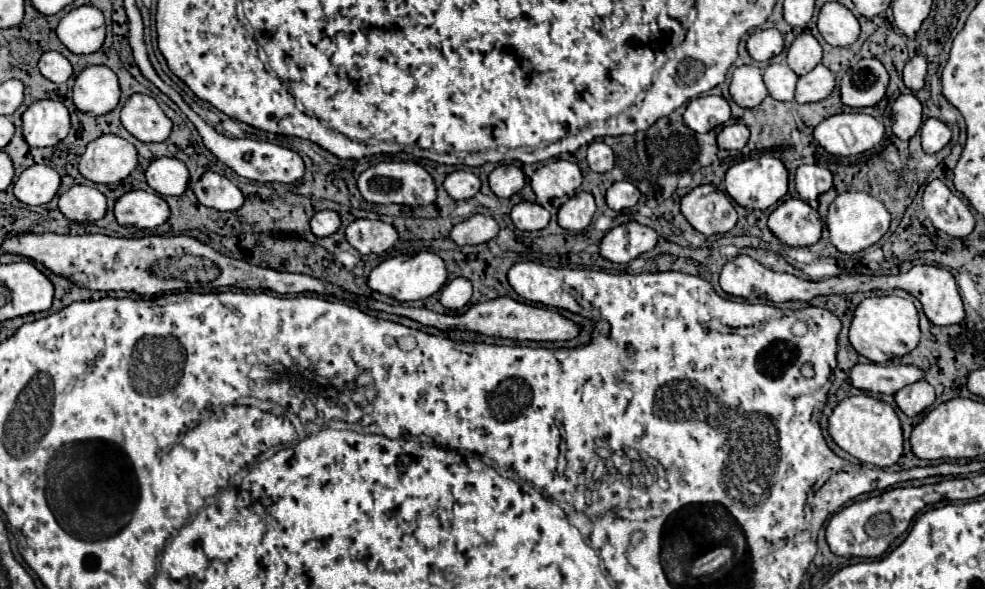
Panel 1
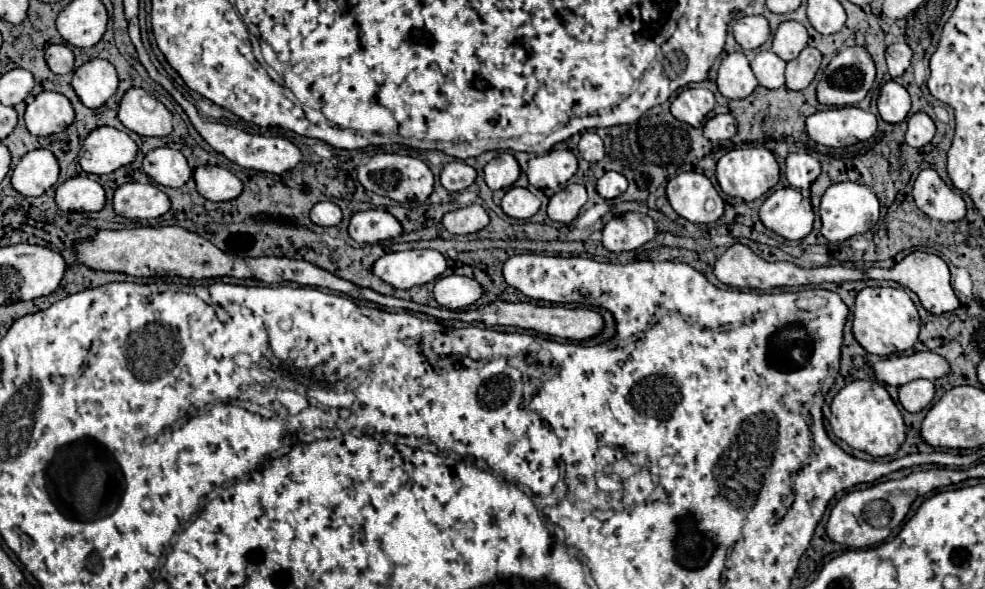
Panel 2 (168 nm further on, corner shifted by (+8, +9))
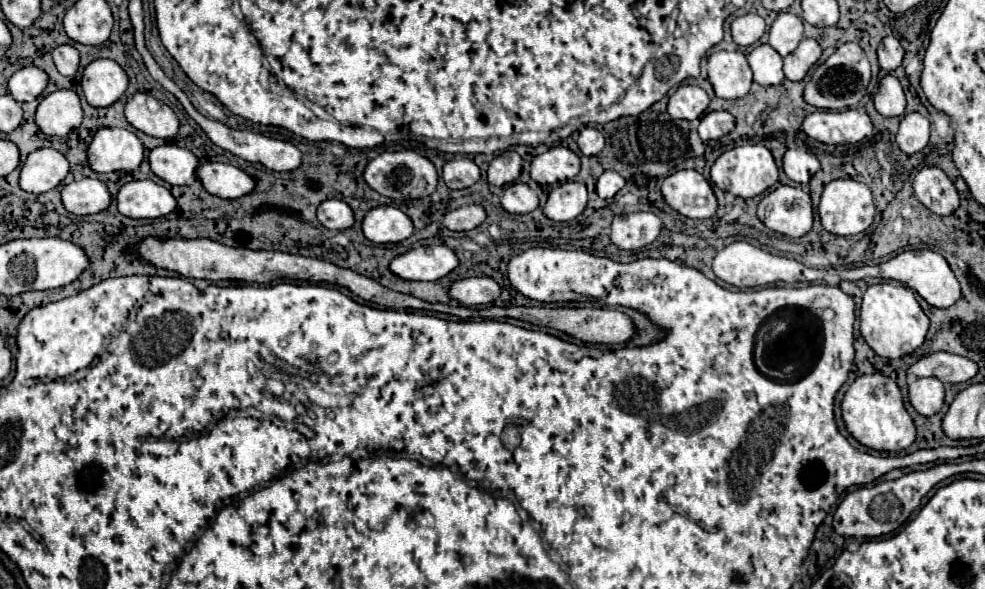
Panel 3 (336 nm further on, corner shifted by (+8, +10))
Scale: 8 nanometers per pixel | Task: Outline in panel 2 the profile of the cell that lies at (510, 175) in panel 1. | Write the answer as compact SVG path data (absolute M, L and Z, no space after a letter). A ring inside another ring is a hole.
M510 153L496 155L486 167L484 167L484 181L490 189L506 189L514 185L514 181L520 175L520 165Z

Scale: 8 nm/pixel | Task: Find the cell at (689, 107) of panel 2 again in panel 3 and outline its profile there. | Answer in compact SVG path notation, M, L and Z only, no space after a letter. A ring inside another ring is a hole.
M680 86L668 100L668 114L670 118L684 118L696 120L708 108L710 98L700 86Z

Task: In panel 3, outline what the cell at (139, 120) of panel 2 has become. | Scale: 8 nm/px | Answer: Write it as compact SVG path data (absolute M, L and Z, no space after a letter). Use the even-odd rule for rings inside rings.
M136 92L126 102L124 114L136 130L156 138L172 138L180 126L172 108L146 92Z

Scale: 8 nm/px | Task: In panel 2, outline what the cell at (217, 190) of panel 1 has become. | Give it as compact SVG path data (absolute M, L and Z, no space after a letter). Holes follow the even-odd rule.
M200 165L194 171L196 189L210 201L232 201L242 193L242 181L224 167Z

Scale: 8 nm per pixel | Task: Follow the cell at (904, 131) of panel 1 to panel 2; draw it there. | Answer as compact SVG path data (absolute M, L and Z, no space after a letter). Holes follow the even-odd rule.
M888 81L880 89L880 97L878 97L876 105L878 105L880 117L886 123L900 123L906 119L906 115L910 111L910 95L896 81Z

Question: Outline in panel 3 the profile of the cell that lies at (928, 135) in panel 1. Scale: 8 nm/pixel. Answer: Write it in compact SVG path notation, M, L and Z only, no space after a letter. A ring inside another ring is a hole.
M912 112L902 118L896 134L896 142L902 152L906 154L920 152L928 144L928 138L930 138L930 122L926 116Z

